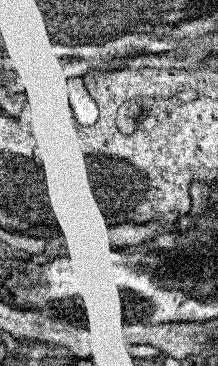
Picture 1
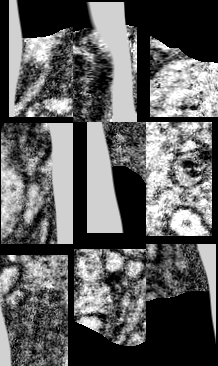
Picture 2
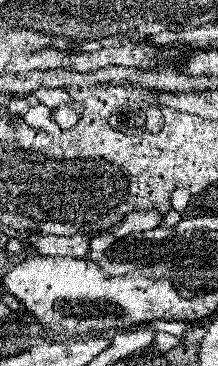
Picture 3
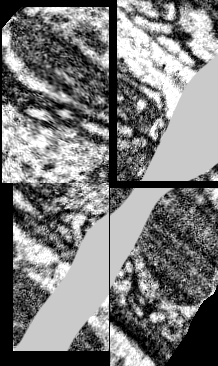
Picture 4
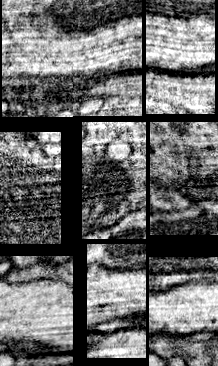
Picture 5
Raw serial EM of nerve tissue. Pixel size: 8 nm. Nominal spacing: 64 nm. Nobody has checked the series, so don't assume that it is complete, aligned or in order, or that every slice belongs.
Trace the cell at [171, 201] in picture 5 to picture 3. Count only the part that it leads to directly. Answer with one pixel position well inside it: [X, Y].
[142, 221]

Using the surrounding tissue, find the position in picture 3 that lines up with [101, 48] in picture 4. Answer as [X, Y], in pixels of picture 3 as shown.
[189, 281]

